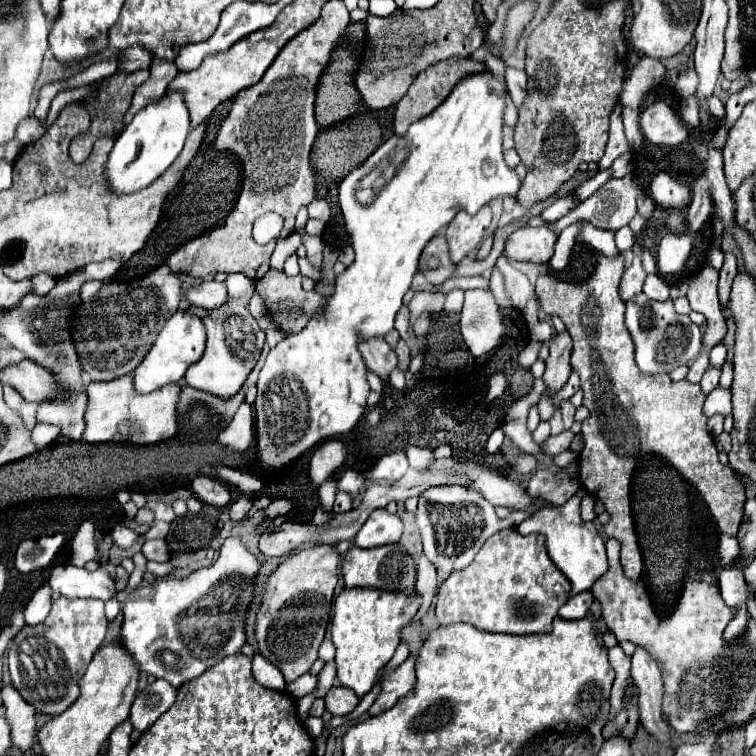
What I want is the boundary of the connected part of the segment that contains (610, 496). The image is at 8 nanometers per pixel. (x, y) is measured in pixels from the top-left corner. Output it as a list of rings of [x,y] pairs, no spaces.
[[[597,253],[595,269],[585,281],[569,283],[547,273],[537,277],[535,291],[543,311],[561,317],[567,325],[573,339],[571,365],[579,371],[583,405],[591,413],[581,421],[585,447],[579,455],[579,481],[589,493],[601,499],[605,509],[611,513],[605,533],[621,543],[621,565],[625,577],[639,581],[643,557],[637,549],[637,535],[629,513],[629,477],[633,477],[637,457],[655,455],[671,463],[679,475],[697,489],[719,531],[729,533],[729,537],[737,535],[745,489],[733,477],[733,471],[719,463],[719,451],[707,429],[707,417],[703,415],[705,395],[701,393],[701,387],[685,379],[673,383],[665,373],[645,377],[637,371],[633,341],[625,327],[625,301],[619,295],[623,271],[623,253],[617,257],[601,257],[601,253]]]

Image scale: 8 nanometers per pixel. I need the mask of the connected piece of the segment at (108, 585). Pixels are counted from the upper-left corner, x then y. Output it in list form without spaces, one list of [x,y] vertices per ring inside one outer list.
[[[71,563],[67,565],[55,565],[51,569],[49,585],[53,593],[79,599],[79,597],[97,597],[101,601],[107,601],[115,597],[115,583],[105,569],[87,571],[83,567],[75,567]]]

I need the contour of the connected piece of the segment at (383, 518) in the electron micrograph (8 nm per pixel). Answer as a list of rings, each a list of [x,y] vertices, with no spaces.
[[[375,509],[361,531],[355,535],[355,545],[357,547],[379,547],[379,545],[389,545],[397,543],[403,533],[403,523],[397,515],[387,513],[385,509]]]

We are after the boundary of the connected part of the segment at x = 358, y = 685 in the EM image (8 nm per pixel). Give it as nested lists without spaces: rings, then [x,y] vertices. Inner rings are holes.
[[[343,589],[335,601],[335,613],[331,623],[331,641],[337,649],[337,679],[343,687],[349,687],[363,697],[371,691],[379,669],[393,657],[399,647],[399,631],[405,623],[409,623],[421,599],[405,593],[389,593],[379,589]]]

